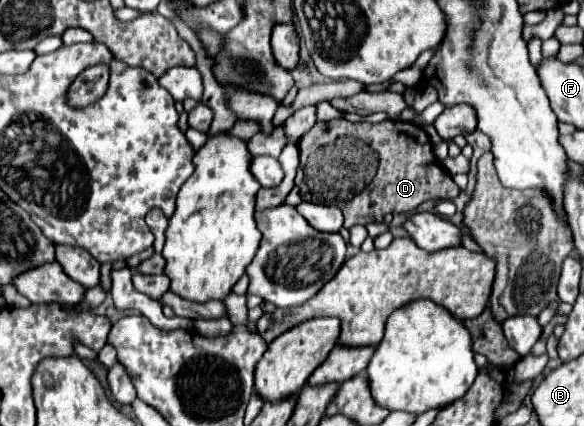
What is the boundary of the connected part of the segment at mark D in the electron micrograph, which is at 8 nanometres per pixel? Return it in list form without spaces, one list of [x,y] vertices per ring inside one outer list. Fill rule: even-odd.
[[[330,120],[320,122],[322,138],[314,142],[320,144],[306,164],[306,180],[308,188],[304,192],[304,200],[320,202],[320,204],[336,204],[344,212],[344,226],[352,228],[356,224],[368,226],[370,222],[384,222],[384,216],[390,212],[414,212],[424,200],[454,200],[460,190],[454,184],[452,176],[436,162],[432,142],[428,134],[412,122],[380,122],[380,124],[362,124],[362,122],[346,122],[346,120]],[[356,146],[362,146],[366,154],[356,156]]]

